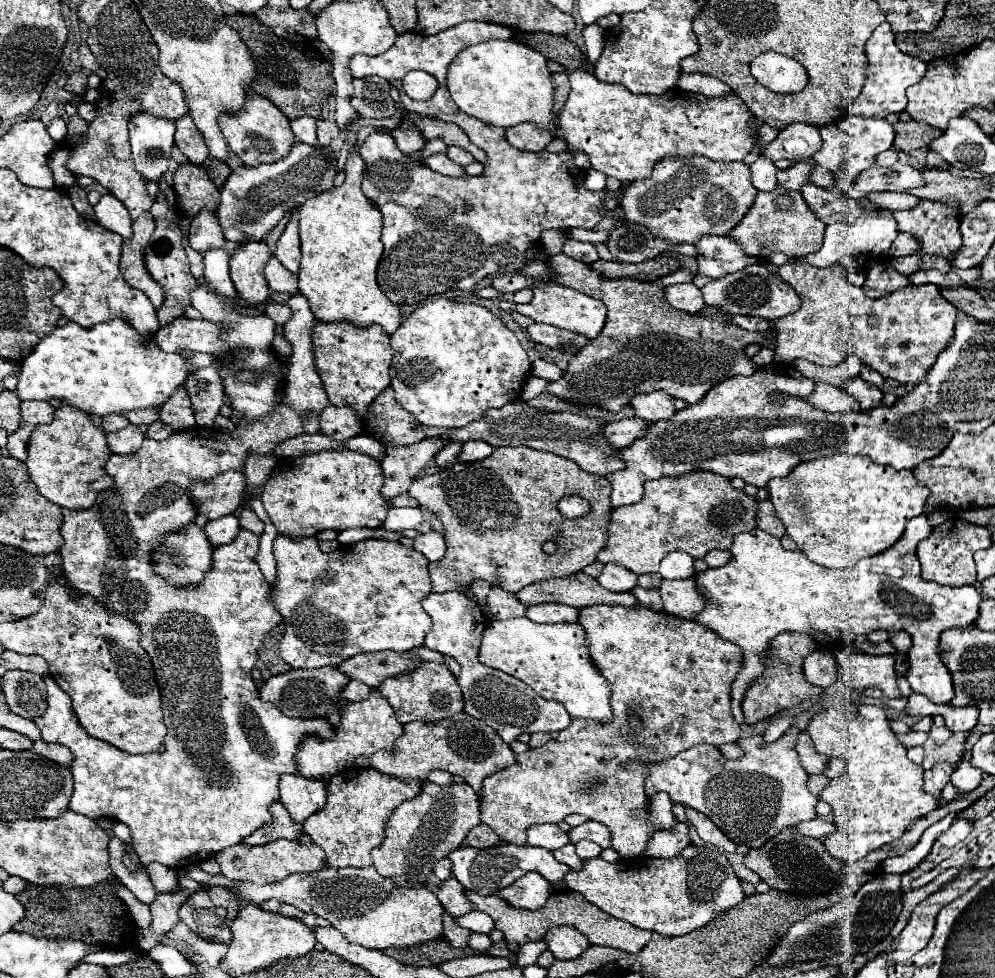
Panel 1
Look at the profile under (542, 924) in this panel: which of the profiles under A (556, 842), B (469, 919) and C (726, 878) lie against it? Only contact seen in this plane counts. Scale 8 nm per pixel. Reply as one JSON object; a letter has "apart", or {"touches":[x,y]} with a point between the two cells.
{"A":"apart","B":{"touches":[487,914]},"C":{"touches":[606,912]}}

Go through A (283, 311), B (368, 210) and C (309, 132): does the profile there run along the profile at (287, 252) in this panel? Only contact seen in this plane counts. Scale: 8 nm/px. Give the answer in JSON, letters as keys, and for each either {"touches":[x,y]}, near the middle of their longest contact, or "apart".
{"A":"apart","B":{"touches":[299,240]},"C":"apart"}

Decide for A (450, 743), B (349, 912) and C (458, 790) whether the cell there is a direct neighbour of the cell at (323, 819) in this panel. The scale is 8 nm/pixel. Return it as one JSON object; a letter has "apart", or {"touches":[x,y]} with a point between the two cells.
{"A":{"touches":[395,777]},"B":{"touches":[348,866]},"C":{"touches":[387,819]}}

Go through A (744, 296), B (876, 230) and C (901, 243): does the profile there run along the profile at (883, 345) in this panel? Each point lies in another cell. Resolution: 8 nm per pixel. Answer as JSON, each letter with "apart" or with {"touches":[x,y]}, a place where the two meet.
{"A":{"touches":[795,292]},"B":{"touches":[809,263]},"C":"apart"}

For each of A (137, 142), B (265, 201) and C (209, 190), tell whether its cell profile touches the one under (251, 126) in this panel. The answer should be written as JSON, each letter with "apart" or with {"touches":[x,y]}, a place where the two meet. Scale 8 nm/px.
{"A":"apart","B":{"touches":[272,162]},"C":"apart"}

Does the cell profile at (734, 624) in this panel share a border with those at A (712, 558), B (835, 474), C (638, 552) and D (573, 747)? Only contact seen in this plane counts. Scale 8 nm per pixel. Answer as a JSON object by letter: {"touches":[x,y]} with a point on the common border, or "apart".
{"A":{"touches":[725,563]},"B":{"touches":[860,558]},"C":{"touches":[740,532]},"D":{"touches":[737,671]}}

